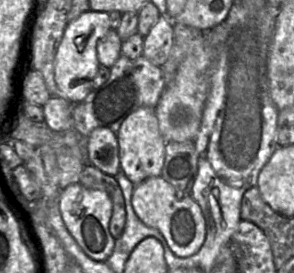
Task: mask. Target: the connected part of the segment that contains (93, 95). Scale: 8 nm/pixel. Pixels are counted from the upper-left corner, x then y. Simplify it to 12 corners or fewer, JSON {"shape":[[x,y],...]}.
{"shape":[[121,55],[108,80],[72,108],[73,128],[117,133],[139,107],[154,108],[162,67]]}

